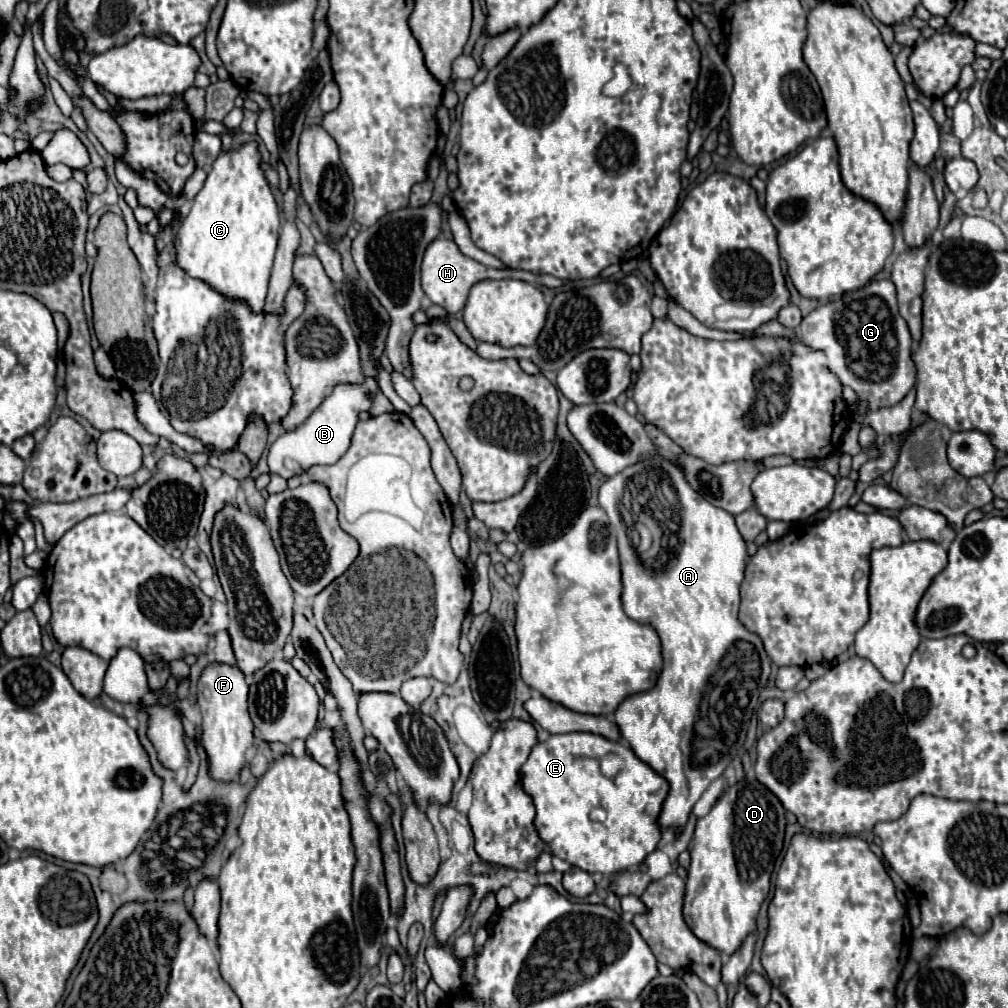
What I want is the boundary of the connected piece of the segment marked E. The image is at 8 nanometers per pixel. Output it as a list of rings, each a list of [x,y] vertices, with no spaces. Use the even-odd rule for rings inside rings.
[[[594,733],[550,735],[544,743],[536,743],[528,761],[520,769],[522,787],[532,797],[536,817],[534,825],[540,839],[558,859],[580,867],[588,873],[610,875],[640,865],[660,841],[658,815],[668,795],[668,783],[644,761],[640,761],[628,745],[610,741]]]

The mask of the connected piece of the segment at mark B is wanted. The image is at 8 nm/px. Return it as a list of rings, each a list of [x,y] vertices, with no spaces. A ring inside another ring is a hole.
[[[366,377],[366,381],[362,385],[350,385],[350,383],[342,383],[336,385],[336,389],[332,391],[330,397],[326,397],[320,407],[294,431],[290,433],[282,433],[270,447],[268,453],[268,467],[270,473],[276,473],[284,479],[290,479],[292,475],[304,473],[308,467],[312,465],[332,465],[336,463],[350,445],[354,427],[358,423],[358,413],[360,411],[368,411],[372,401],[368,399],[368,393],[376,393],[378,385],[372,377]]]

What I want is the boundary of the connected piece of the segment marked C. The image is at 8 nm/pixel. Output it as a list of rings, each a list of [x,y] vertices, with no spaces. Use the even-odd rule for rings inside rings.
[[[254,141],[244,143],[236,151],[220,153],[190,213],[180,221],[174,239],[176,265],[186,275],[208,283],[216,293],[244,303],[258,315],[262,313],[268,291],[278,229],[280,211],[260,169],[258,145]]]

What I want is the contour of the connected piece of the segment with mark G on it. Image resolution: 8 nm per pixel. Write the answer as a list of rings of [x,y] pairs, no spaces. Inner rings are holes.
[[[870,281],[866,287],[836,297],[816,307],[802,319],[800,339],[826,353],[828,367],[838,375],[842,385],[856,391],[858,399],[868,401],[870,411],[900,403],[916,383],[916,367],[912,365],[912,337],[906,321],[898,313],[896,287],[892,281]]]

